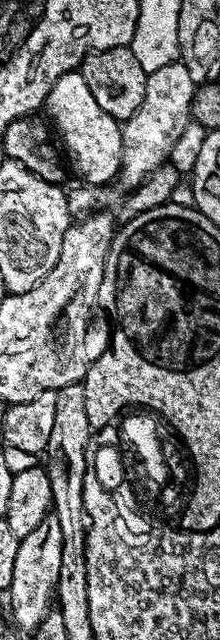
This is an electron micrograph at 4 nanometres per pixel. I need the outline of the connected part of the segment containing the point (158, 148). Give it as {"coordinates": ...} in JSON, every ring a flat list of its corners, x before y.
{"coordinates":[[181,60,172,64,164,64,164,68,156,68,146,75,144,101,140,108,132,112,127,122,121,123,122,128,122,169,120,182,126,188,139,186,147,176,156,172,156,168,167,165,170,153,180,139,184,130,192,121,192,96,195,83,188,68,184,68]]}

